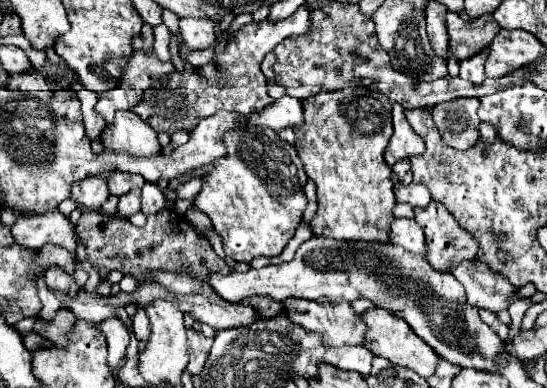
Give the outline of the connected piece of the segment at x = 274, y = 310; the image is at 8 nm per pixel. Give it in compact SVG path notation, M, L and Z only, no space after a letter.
M253 296L253 298L243 300L243 304L253 306L263 318L271 318L271 316L277 316L279 312L283 312L283 304L279 304L277 300L271 300L269 296Z

